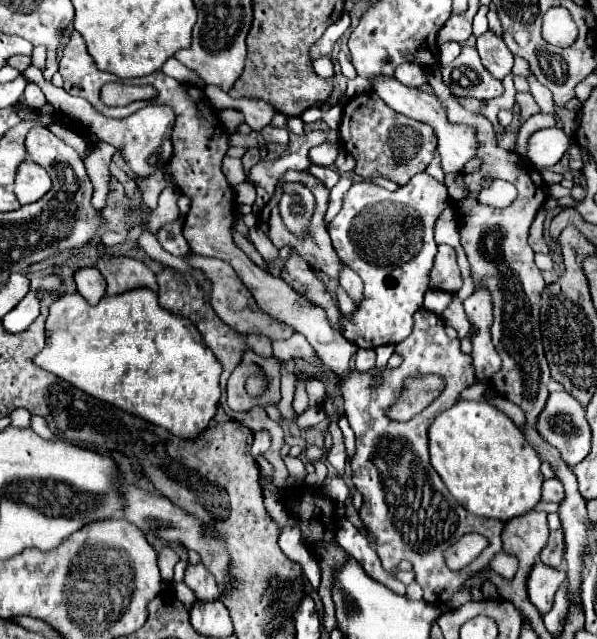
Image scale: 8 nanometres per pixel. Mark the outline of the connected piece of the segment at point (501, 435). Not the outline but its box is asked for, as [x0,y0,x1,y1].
[428,400,544,522]

